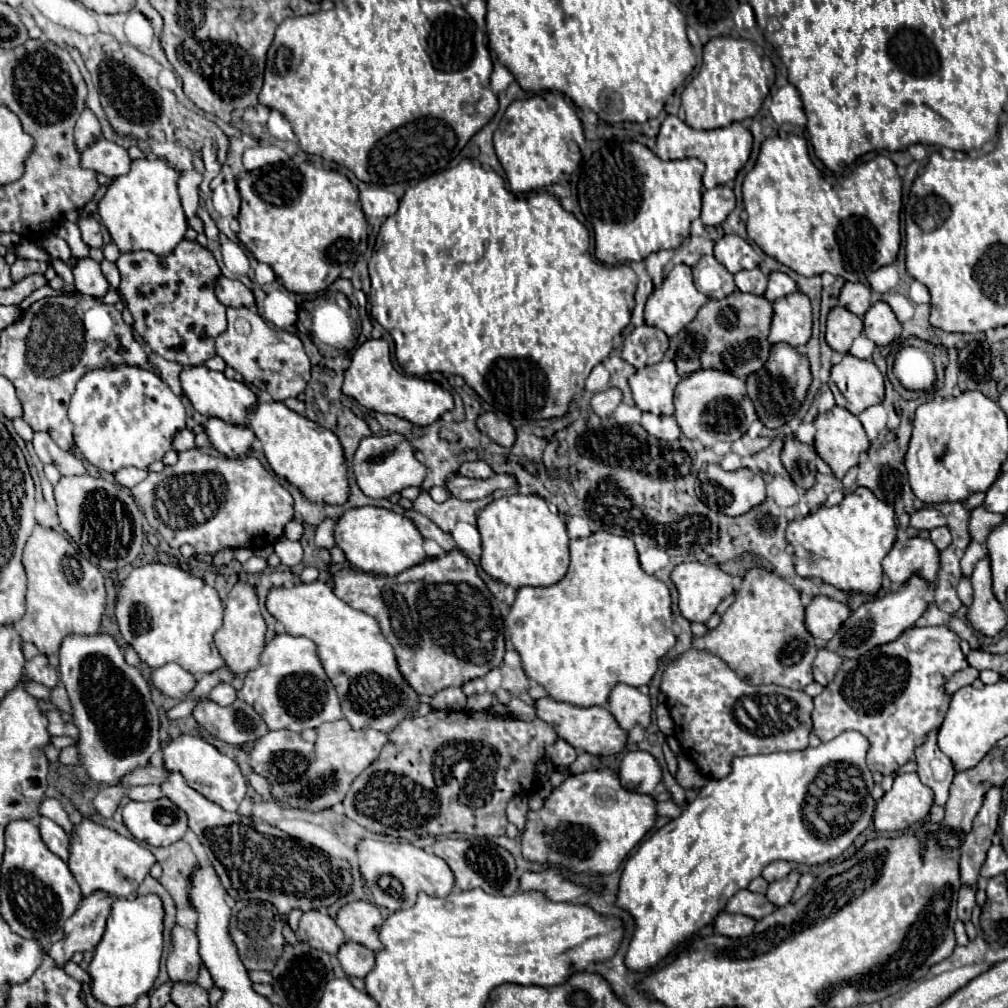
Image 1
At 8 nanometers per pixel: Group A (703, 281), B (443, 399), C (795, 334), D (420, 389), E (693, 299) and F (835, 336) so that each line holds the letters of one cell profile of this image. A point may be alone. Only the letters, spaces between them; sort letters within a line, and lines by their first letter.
A
B D
C
E
F

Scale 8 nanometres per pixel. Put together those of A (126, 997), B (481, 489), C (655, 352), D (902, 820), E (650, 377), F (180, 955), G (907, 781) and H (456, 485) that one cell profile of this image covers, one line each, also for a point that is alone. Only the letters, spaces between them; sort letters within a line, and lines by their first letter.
A
B H
C
D G
E
F

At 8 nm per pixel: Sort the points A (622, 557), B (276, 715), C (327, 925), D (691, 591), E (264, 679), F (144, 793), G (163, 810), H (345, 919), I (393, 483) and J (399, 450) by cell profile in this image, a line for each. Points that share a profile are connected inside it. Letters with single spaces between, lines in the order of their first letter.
A
B E
C
D
F
G
H
I J

